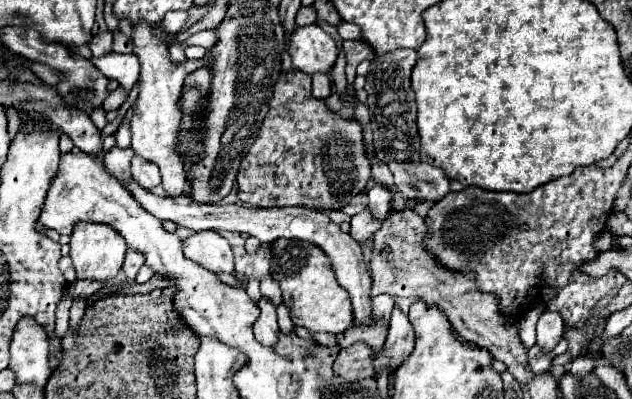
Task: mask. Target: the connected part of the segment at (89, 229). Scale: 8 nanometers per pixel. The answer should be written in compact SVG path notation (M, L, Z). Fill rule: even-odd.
M77 222L73 226L71 234L71 260L77 270L79 280L99 280L99 282L109 282L117 276L117 272L123 266L125 258L125 238L121 238L115 228L109 228L107 224L95 224L95 222Z

